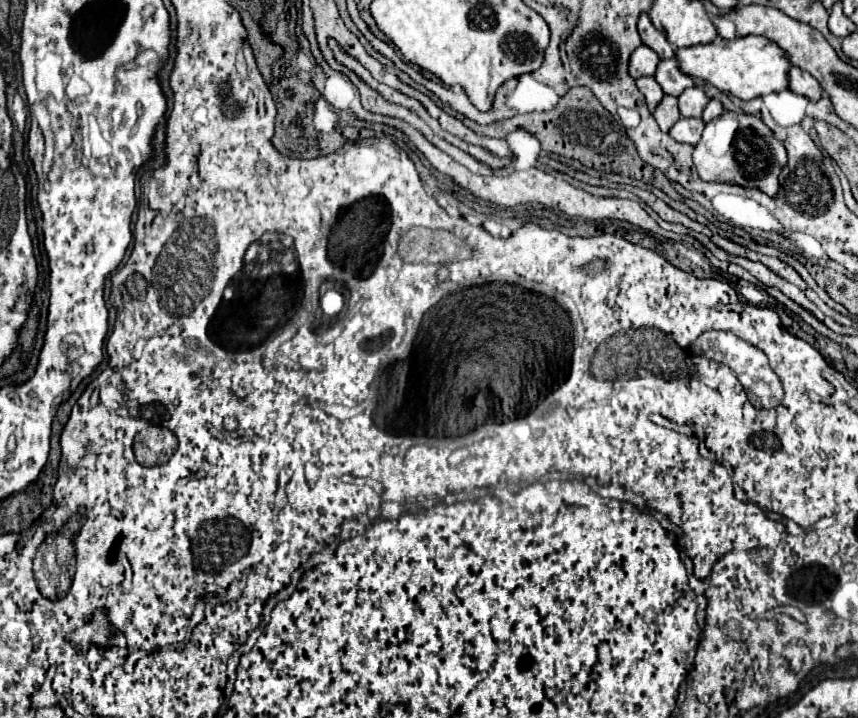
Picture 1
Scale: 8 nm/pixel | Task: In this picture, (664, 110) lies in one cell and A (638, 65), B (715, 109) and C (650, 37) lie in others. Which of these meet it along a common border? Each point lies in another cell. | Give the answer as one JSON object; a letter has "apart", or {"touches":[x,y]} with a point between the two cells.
{"A":"apart","B":"apart","C":"apart"}

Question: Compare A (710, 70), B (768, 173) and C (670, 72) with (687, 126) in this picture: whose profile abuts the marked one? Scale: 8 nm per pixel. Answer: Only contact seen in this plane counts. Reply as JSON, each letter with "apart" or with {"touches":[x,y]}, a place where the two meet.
{"A":"apart","B":{"touches":[700,135]},"C":"apart"}

